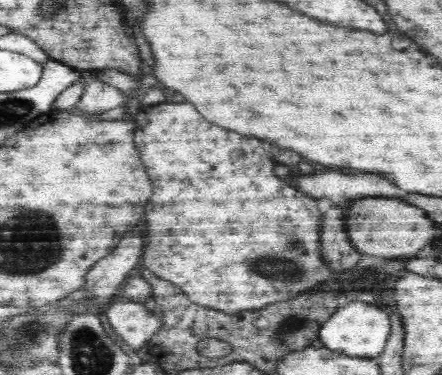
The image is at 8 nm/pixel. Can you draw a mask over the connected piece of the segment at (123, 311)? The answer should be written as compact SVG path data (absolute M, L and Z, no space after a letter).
M117 297L109 311L104 311L117 335L133 350L147 346L155 333L159 333L163 320L158 312L150 312L143 304Z

